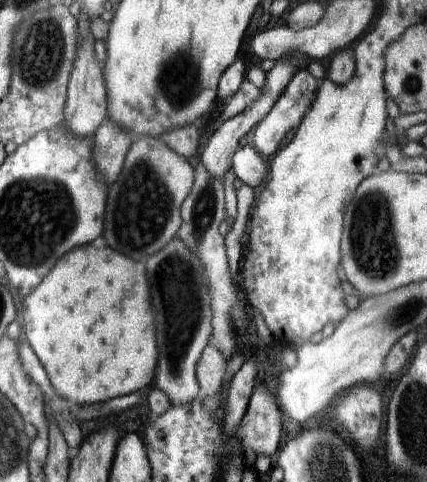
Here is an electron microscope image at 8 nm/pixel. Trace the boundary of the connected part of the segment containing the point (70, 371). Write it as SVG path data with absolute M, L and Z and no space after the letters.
M80 245L60 257L54 269L22 299L23 339L39 357L54 391L66 401L72 401L73 408L102 403L154 385L158 359L156 313L152 309L146 273L144 267L138 271L132 259L124 257L122 261L118 257L124 255L110 247L96 249L92 245Z

